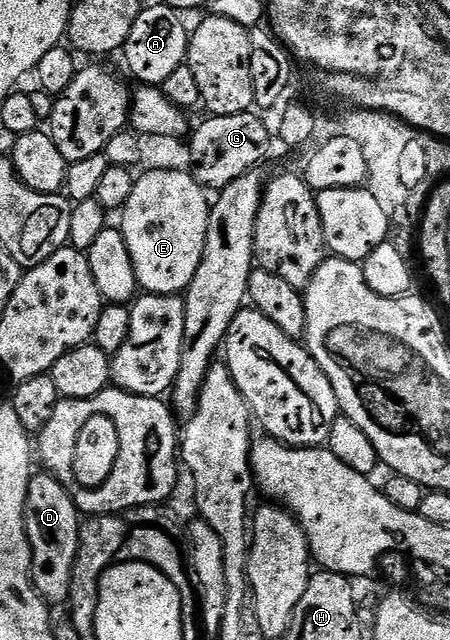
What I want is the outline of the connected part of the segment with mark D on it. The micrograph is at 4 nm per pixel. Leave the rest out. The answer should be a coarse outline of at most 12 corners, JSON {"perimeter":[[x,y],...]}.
{"perimeter":[[48,472],[25,501],[31,577],[50,607],[68,603],[82,519]]}

